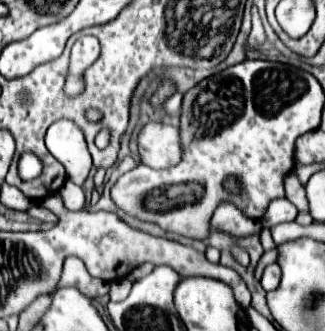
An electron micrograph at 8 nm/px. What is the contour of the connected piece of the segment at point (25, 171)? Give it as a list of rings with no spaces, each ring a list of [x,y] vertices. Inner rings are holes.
[[[24,153],[18,162],[18,172],[22,179],[35,179],[42,172],[42,163],[36,155]]]

